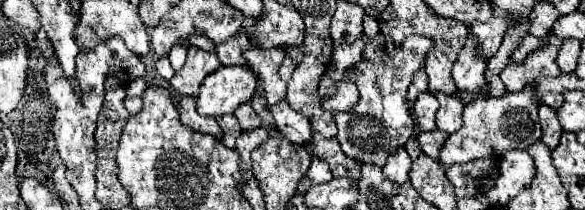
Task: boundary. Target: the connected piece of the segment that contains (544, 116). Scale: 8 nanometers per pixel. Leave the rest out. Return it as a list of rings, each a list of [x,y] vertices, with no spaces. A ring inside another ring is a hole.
[[[542,104],[540,106],[540,124],[542,124],[540,142],[544,142],[550,150],[554,150],[560,142],[560,136],[562,136],[562,130],[560,130],[560,124],[558,124],[558,118],[556,118],[556,110]]]

